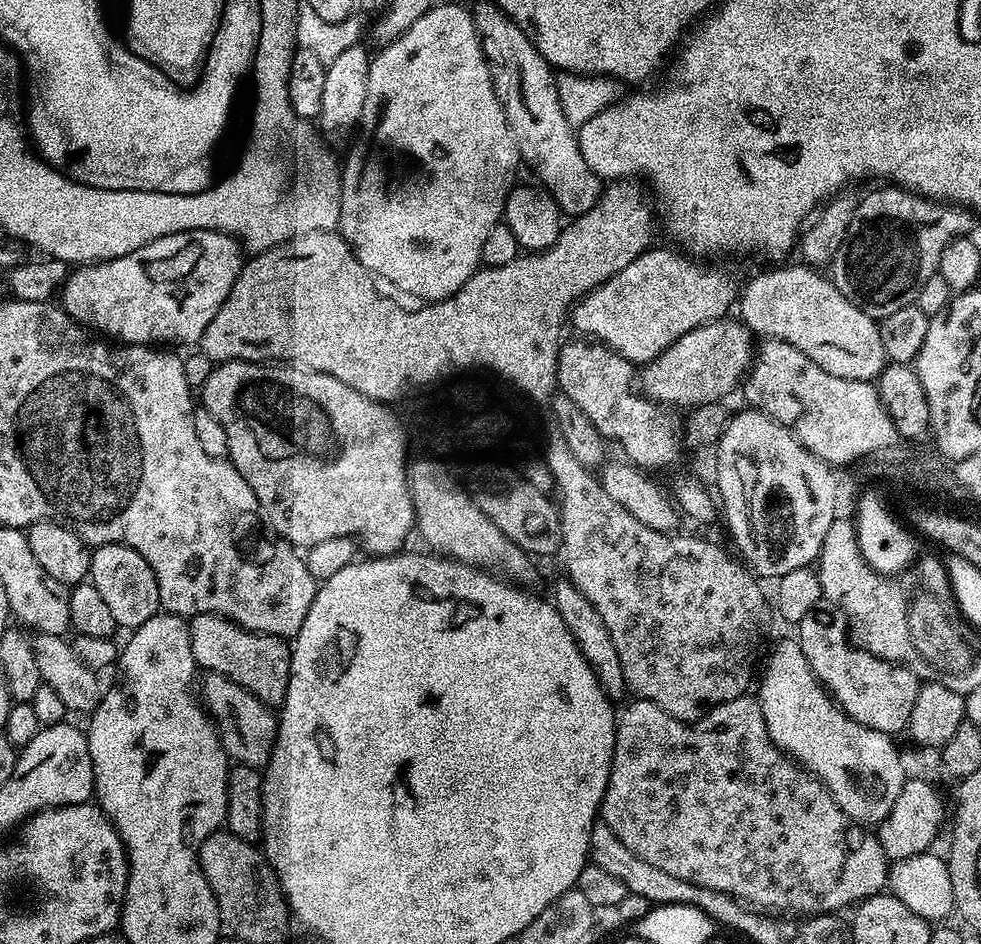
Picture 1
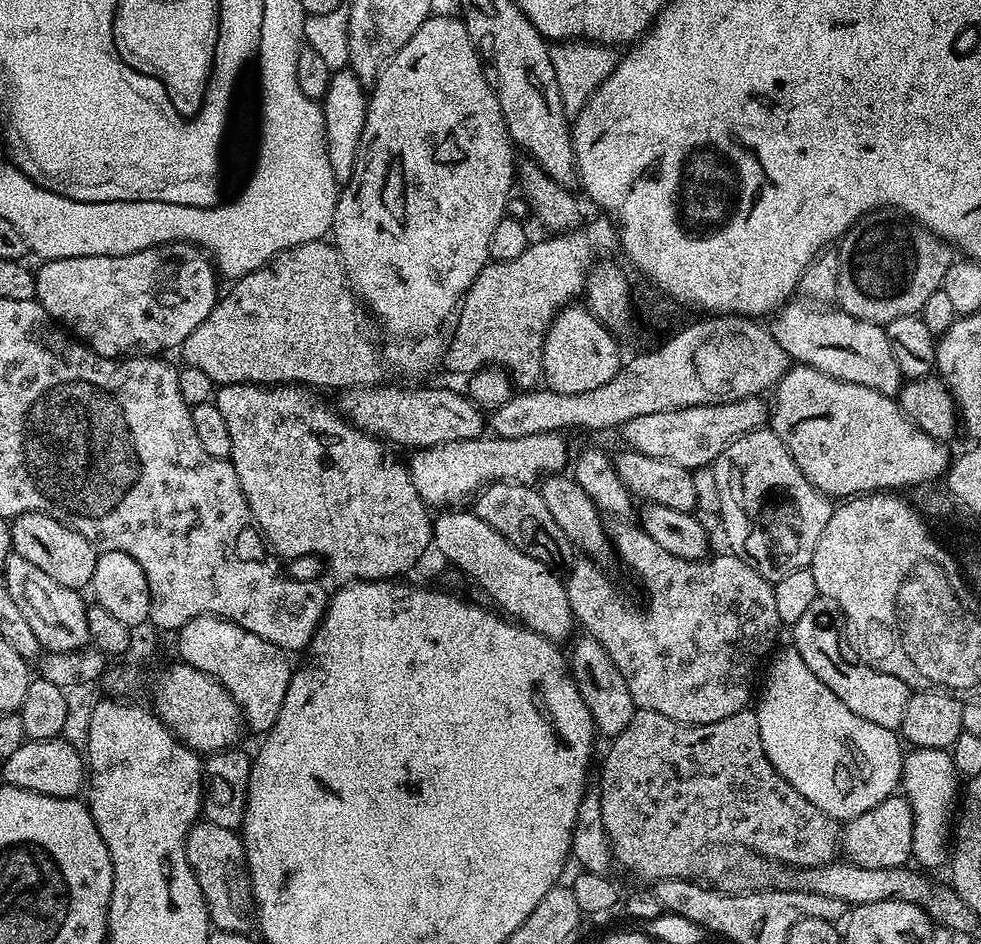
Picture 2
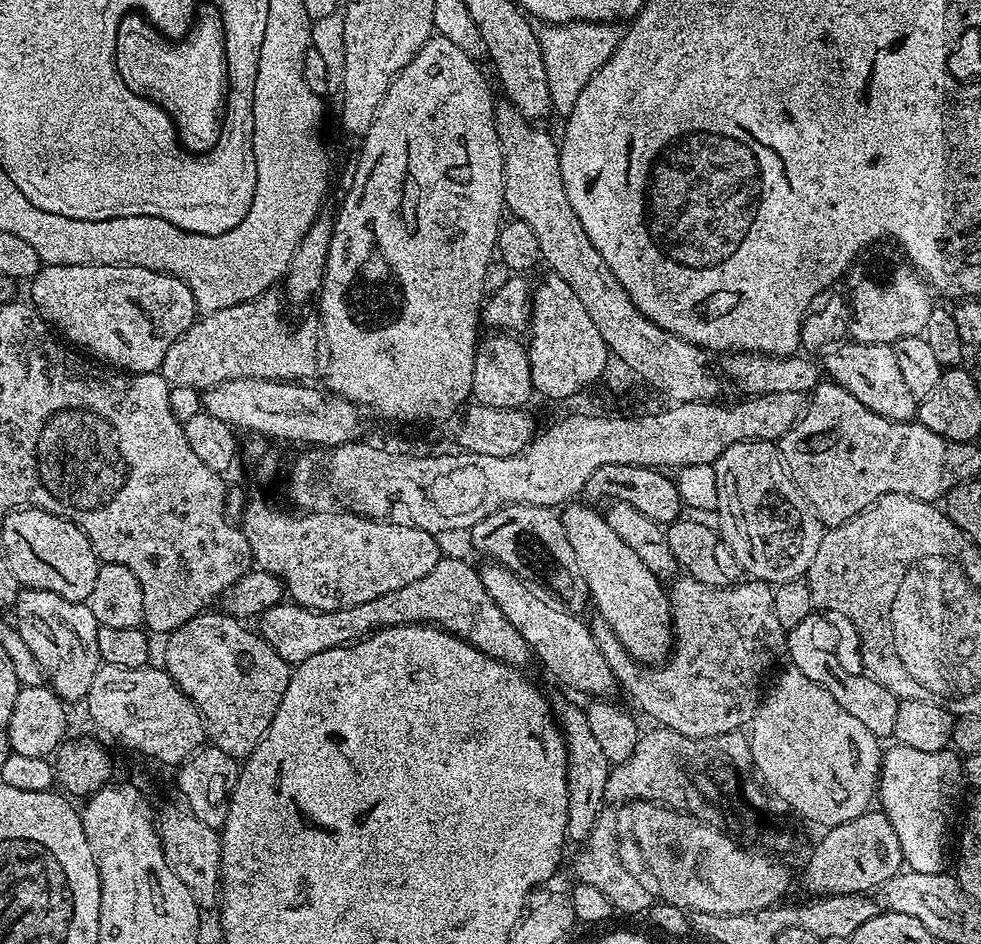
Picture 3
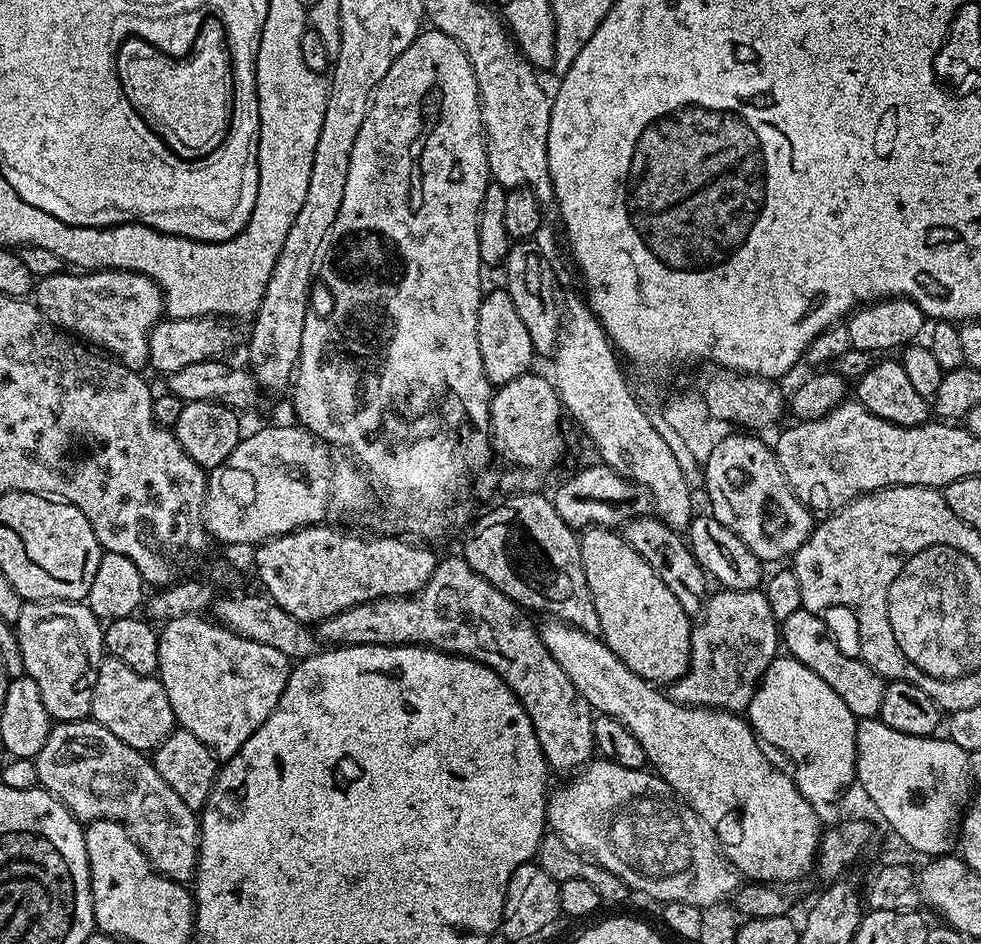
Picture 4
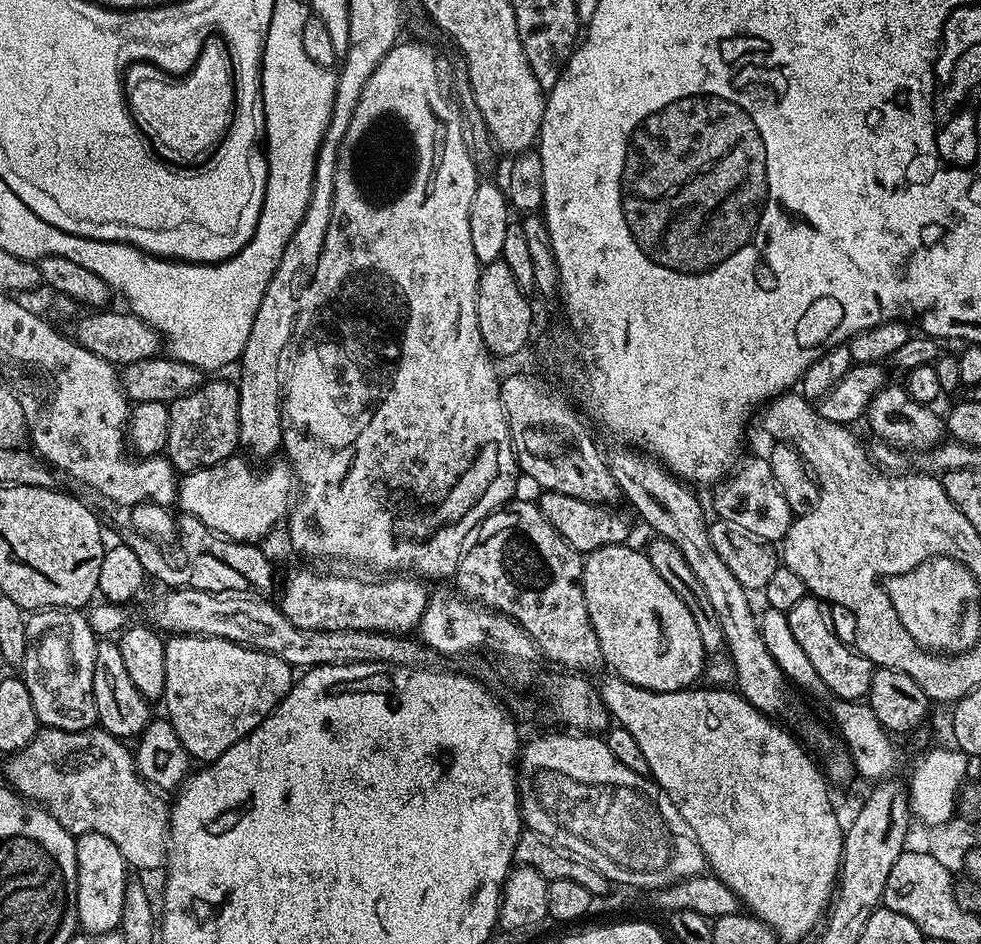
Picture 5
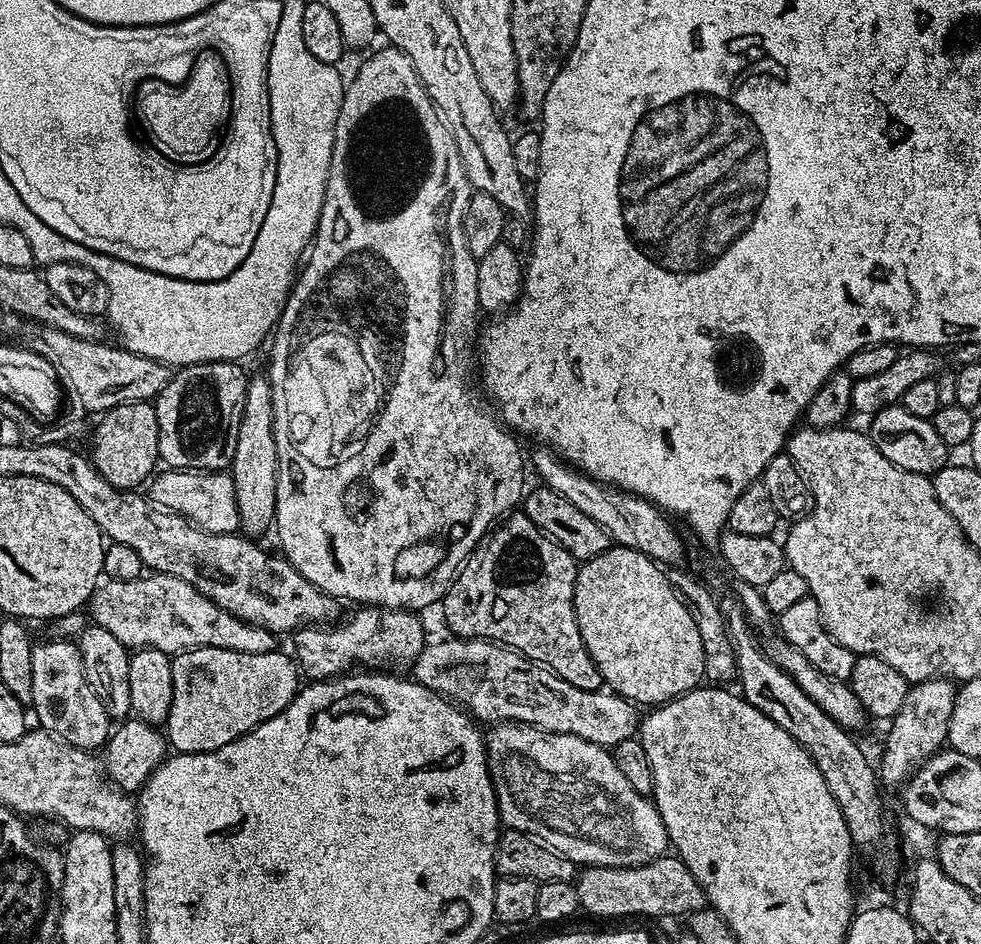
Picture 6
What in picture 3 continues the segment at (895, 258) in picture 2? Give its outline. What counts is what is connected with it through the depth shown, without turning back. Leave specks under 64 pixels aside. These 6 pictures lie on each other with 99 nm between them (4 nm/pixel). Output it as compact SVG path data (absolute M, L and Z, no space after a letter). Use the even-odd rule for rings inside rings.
M899 259L885 272L862 277L853 286L852 293L847 293L846 303L850 313L848 336L853 341L893 345L898 338L923 333L934 307L933 293L924 277L913 269L907 259Z

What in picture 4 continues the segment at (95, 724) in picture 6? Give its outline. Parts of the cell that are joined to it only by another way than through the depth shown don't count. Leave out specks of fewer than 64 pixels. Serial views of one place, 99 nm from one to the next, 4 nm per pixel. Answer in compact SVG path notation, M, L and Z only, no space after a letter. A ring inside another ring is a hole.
M34 600L25 602L22 614L14 626L18 646L22 650L24 675L38 682L38 691L42 694L42 703L52 715L53 721L86 720L92 715L94 682L98 682L100 661L105 659L104 628L101 621L93 614L87 603L74 600Z

